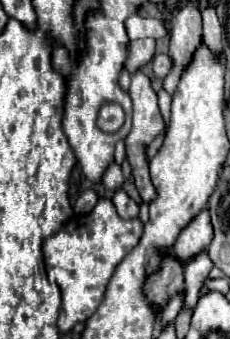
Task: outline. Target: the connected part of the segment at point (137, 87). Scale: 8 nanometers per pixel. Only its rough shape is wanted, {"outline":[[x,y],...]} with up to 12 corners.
{"outline":[[136,71],[126,143],[138,193],[154,199],[144,151],[164,129],[150,79]]}

